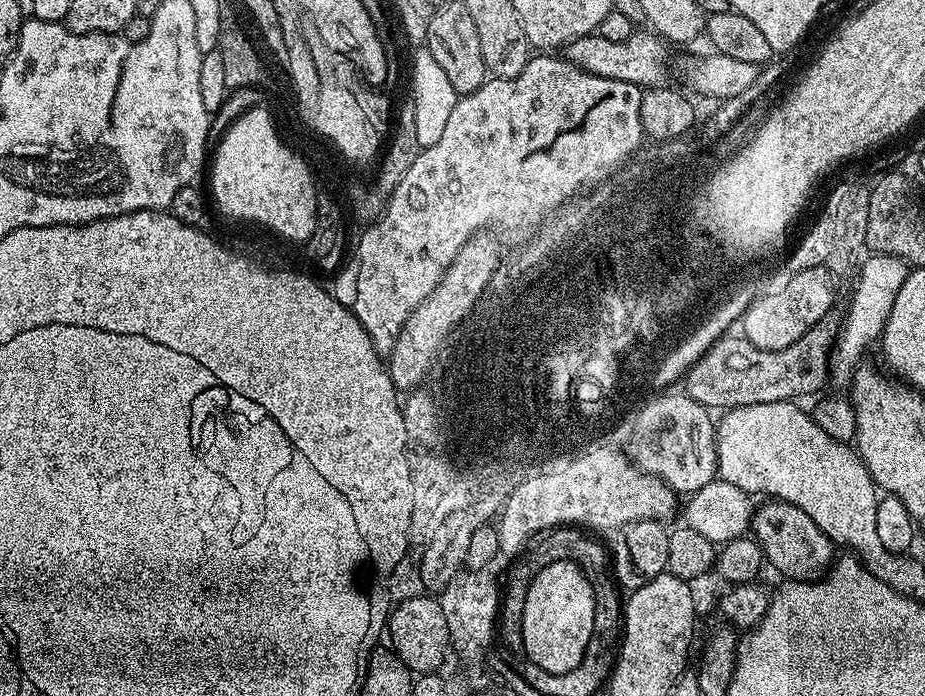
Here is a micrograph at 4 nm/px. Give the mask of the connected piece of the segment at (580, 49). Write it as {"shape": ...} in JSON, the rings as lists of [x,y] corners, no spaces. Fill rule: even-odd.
{"shape":[[[651,30],[633,31],[626,42],[610,42],[610,38],[602,38],[599,34],[583,36],[567,45],[566,56],[573,64],[602,78],[614,78],[618,82],[637,84],[642,90],[667,85],[668,48],[663,36],[657,36]]]}

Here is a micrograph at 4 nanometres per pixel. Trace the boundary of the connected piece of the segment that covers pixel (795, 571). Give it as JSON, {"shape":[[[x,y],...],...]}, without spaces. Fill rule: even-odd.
{"shape":[[[769,499],[761,508],[759,505],[755,509],[750,532],[764,552],[765,561],[773,564],[789,581],[816,582],[833,567],[832,539],[816,525],[810,514],[806,514],[806,510],[798,510],[798,506],[787,504],[785,500]]]}

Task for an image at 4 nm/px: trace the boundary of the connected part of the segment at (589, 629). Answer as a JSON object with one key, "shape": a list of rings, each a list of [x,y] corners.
{"shape":[[[554,560],[545,563],[544,568],[540,572],[537,572],[534,582],[530,586],[530,594],[526,594],[526,598],[522,601],[522,609],[521,636],[524,639],[523,655],[528,655],[527,659],[531,663],[537,664],[542,670],[546,670],[555,676],[561,676],[570,670],[574,670],[578,666],[578,662],[582,662],[582,654],[586,654],[586,646],[590,642],[590,634],[594,631],[594,590],[590,586],[590,582],[586,578],[584,571],[573,560]]]}

